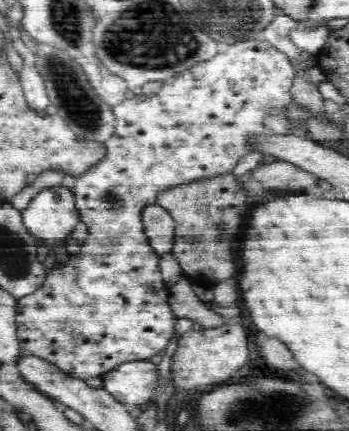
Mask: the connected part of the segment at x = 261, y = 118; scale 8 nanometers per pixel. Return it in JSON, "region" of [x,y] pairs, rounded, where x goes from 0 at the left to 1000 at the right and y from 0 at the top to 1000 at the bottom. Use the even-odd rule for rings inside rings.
{"region":[[[748,81],[725,84],[725,88],[691,88],[679,97],[656,100],[650,114],[639,121],[622,121],[610,135],[593,135],[553,148],[536,162],[519,162],[510,172],[496,172],[479,181],[461,204],[418,223],[410,216],[381,220],[375,227],[358,230],[344,244],[327,246],[324,262],[330,271],[330,288],[324,288],[324,311],[301,325],[307,346],[307,362],[269,392],[252,394],[249,401],[235,404],[203,418],[221,462],[221,490],[226,490],[229,510],[249,522],[255,545],[232,571],[226,587],[212,592],[212,603],[183,606],[181,613],[163,613],[158,622],[146,622],[140,636],[129,645],[120,664],[100,673],[83,687],[46,694],[46,777],[52,803],[60,819],[77,819],[117,826],[117,831],[163,847],[181,863],[209,870],[209,877],[229,877],[249,882],[266,872],[289,875],[298,868],[318,865],[321,858],[358,840],[378,840],[393,835],[427,833],[473,812],[484,789],[501,768],[501,733],[493,715],[481,703],[481,673],[476,661],[464,654],[464,638],[458,636],[450,603],[456,592],[430,571],[418,552],[410,520],[404,513],[404,490],[427,473],[444,469],[444,445],[479,432],[501,432],[519,422],[542,422],[576,408],[607,408],[610,404],[645,404],[650,394],[668,394],[682,369],[725,350],[725,341],[702,327],[708,311],[822,311],[837,306],[828,302],[828,290],[805,276],[805,271],[782,271],[771,260],[777,241],[799,241],[811,232],[822,232],[831,218],[834,186],[840,186],[840,151],[837,139],[779,97],[759,93]]]}

